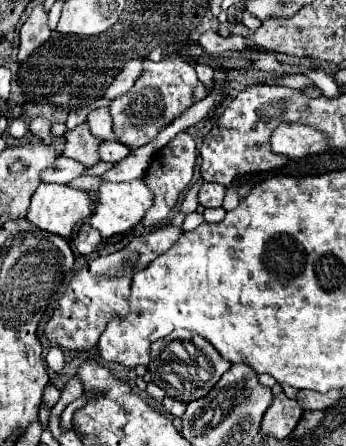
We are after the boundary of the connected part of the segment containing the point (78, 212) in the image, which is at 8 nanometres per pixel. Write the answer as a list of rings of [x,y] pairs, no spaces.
[[[41,183],[31,197],[27,219],[39,229],[69,237],[73,227],[85,221],[93,211],[89,191],[69,185]]]

